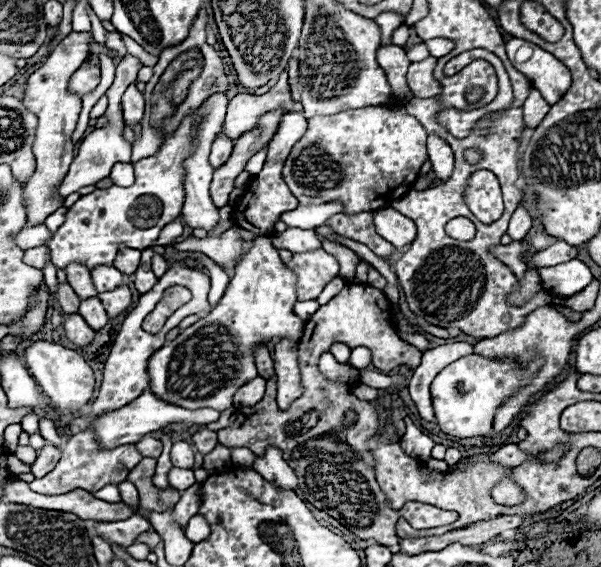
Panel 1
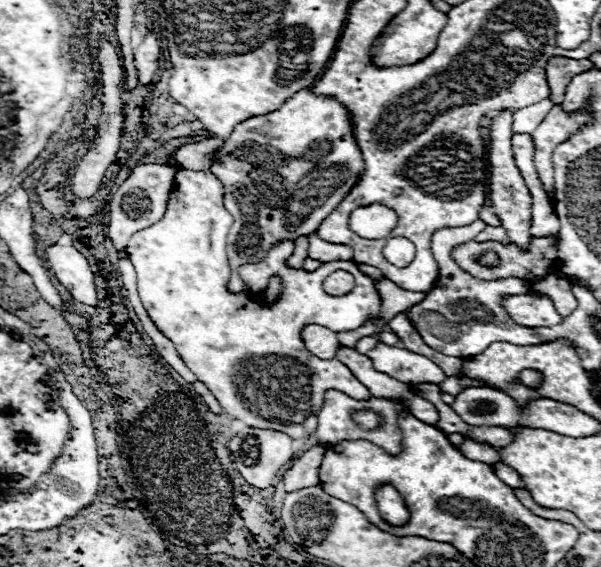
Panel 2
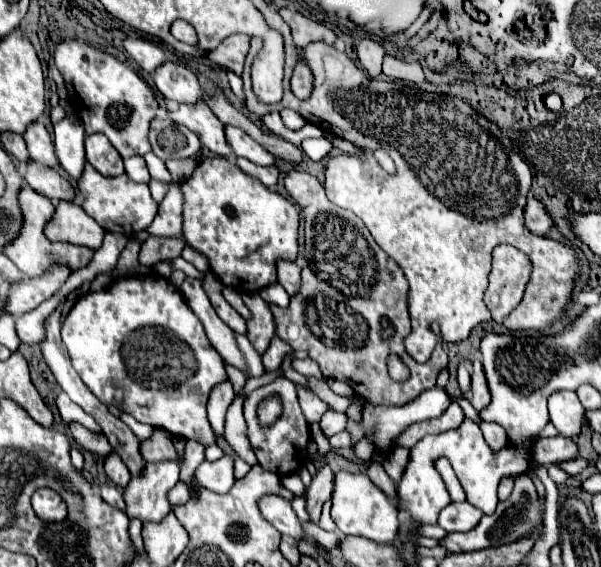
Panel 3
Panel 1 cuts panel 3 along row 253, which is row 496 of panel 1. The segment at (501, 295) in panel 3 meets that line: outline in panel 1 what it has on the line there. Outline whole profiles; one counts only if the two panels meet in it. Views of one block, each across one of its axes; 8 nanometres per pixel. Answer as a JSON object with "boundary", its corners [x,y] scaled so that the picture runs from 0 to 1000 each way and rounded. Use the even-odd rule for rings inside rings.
{"boundary":[[[835,847],[822,864],[819,864],[819,878],[829,885],[829,889],[862,889],[869,878],[869,871],[855,871],[855,850],[852,847]]]}

